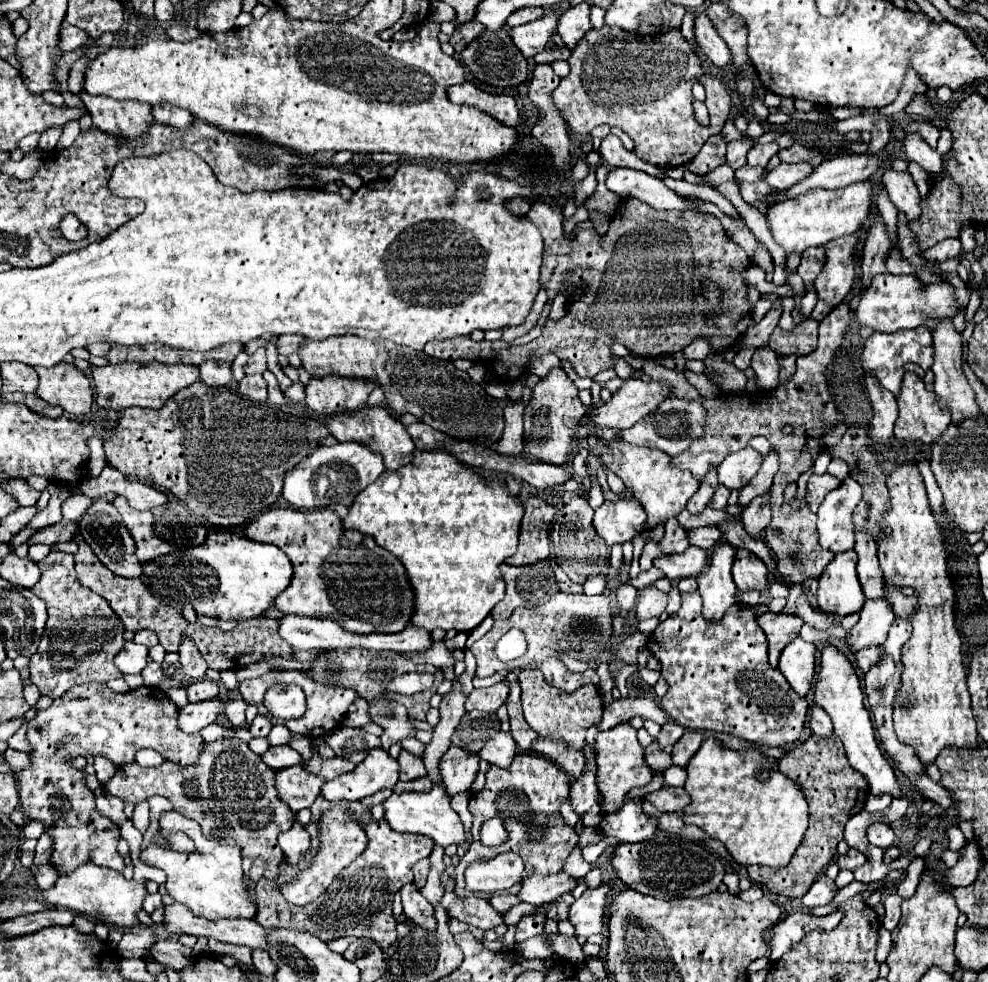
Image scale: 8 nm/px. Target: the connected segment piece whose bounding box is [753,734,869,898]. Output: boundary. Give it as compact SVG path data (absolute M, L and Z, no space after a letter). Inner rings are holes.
M813 734L807 742L801 742L787 750L783 758L777 760L777 766L805 794L809 804L809 828L785 868L769 868L769 876L763 876L763 870L759 866L753 866L753 870L757 878L769 888L769 892L787 898L801 898L805 896L813 880L817 880L819 872L833 862L837 854L837 844L843 840L845 822L865 808L869 784L865 784L861 772L851 768L843 744L841 740L837 740L835 734L829 740L819 740L819 736Z

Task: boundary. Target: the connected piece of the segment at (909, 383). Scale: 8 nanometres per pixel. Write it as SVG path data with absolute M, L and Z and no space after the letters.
M905 372L903 386L897 396L897 404L899 404L899 418L895 422L895 436L897 438L933 444L951 422L949 412L941 412L941 404L937 404L937 396L933 396L933 392L927 390L923 378L917 376L915 372Z

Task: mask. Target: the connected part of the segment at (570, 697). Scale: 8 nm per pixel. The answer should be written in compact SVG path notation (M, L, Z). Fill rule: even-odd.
M519 670L519 684L521 684L521 702L523 714L527 724L539 736L559 736L569 748L581 750L585 746L585 732L591 724L599 722L603 716L603 700L595 684L587 684L577 692L561 692L545 682L541 670Z

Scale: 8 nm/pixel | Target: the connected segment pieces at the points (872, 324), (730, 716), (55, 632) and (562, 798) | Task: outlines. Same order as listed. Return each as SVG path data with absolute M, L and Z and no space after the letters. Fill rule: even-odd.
M877 274L865 290L859 292L859 306L853 310L853 320L861 326L873 328L875 332L897 332L911 330L929 322L929 318L943 318L957 314L957 300L953 286L947 284L929 284L923 286L915 276L895 276L895 274Z
M699 592L681 594L679 612L657 626L647 648L661 662L661 674L669 682L661 708L677 724L691 730L725 732L767 746L801 740L809 704L791 690L777 668L771 668L765 634L749 604L735 604L721 622L707 622L701 616Z
M49 552L37 564L41 568L41 578L31 590L47 604L49 620L39 642L39 652L29 658L31 682L41 688L43 696L59 698L77 684L105 684L113 678L121 678L121 670L113 664L113 656L125 644L121 618L101 596L77 580L71 554Z
M517 754L509 768L491 766L487 772L485 788L477 794L471 794L469 798L469 812L473 814L473 844L461 860L469 864L469 860L477 860L479 856L483 856L481 854L483 850L487 852L483 858L489 858L501 852L517 852L525 862L527 874L561 872L567 856L579 842L579 836L575 834L573 828L569 828L563 822L559 812L561 804L567 802L569 798L569 788L571 788L569 776L543 756ZM493 816L503 818L509 832L509 840L505 846L485 848L479 842L479 828L487 818L493 818ZM539 834L543 834L541 840L539 840Z

